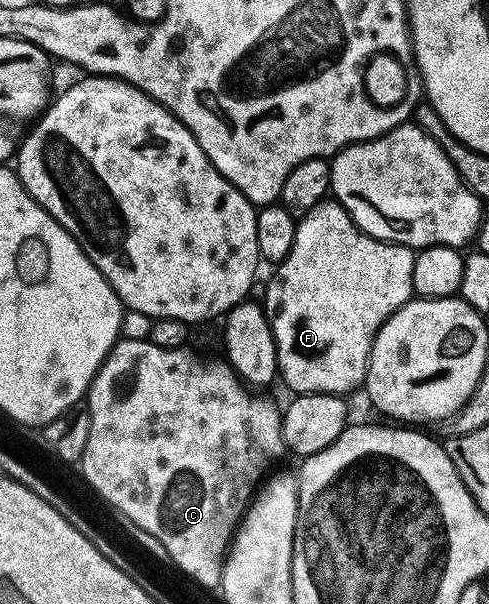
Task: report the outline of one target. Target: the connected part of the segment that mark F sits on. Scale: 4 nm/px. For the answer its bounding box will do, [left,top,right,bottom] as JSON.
[271,202,417,397]

